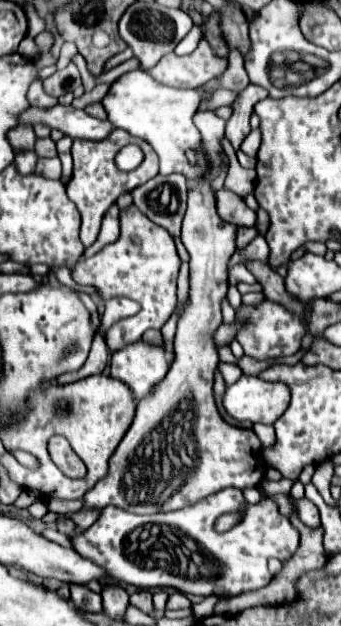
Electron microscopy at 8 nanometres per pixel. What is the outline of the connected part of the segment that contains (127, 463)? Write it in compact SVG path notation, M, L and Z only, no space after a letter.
M197 112L195 114L195 126L203 134L203 144L205 144L205 158L213 164L213 174L207 176L205 180L199 180L193 190L189 190L189 202L187 202L187 212L183 218L183 230L181 230L181 240L191 256L189 268L191 268L191 278L189 278L189 300L191 304L187 306L185 314L177 322L177 334L175 334L175 360L163 378L161 384L157 384L151 390L151 396L143 398L137 404L135 418L125 432L121 444L117 446L115 454L109 460L109 474L107 478L99 480L83 498L85 508L105 508L105 506L117 506L133 514L155 514L155 512L169 512L169 510L181 510L185 506L197 504L199 500L207 498L209 494L219 492L221 488L233 486L233 488L255 488L259 482L265 478L267 464L263 460L263 446L253 430L245 428L235 428L223 422L219 416L215 402L213 402L213 372L215 366L219 364L217 358L217 348L211 340L211 334L217 330L221 324L221 300L227 294L227 260L235 252L235 236L237 236L237 226L227 224L225 220L219 218L215 210L215 196L213 190L209 188L209 182L217 176L221 168L221 144L219 138L223 136L225 130L225 120L217 118L213 112Z

